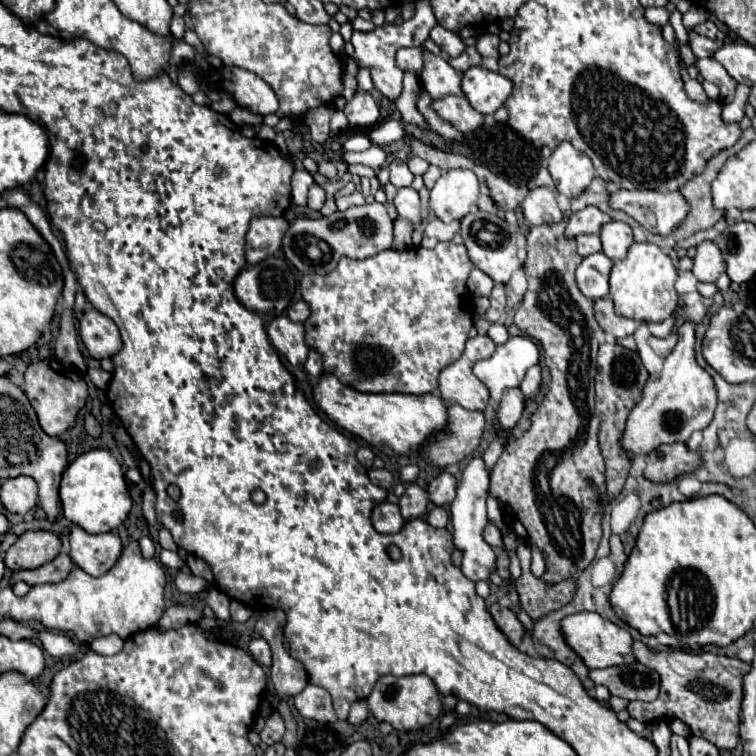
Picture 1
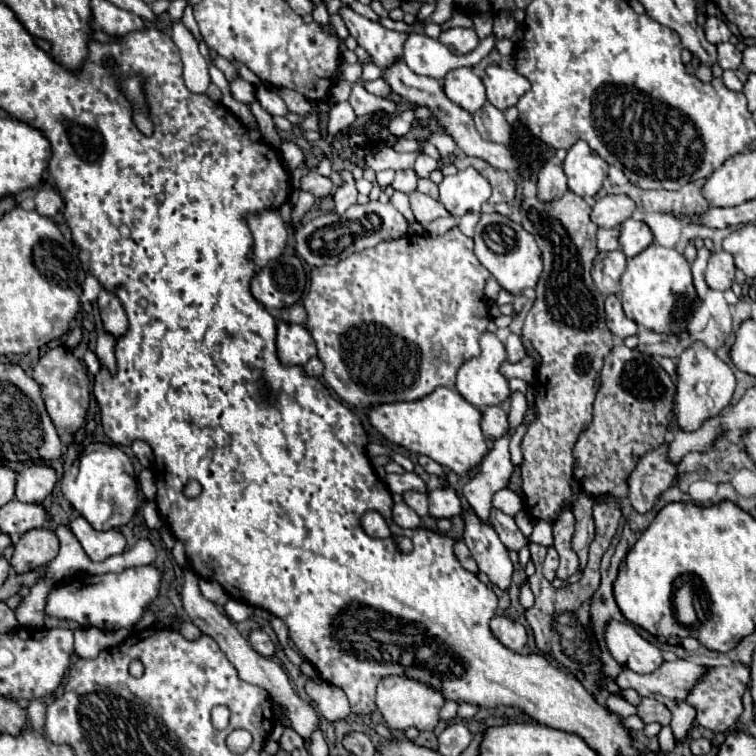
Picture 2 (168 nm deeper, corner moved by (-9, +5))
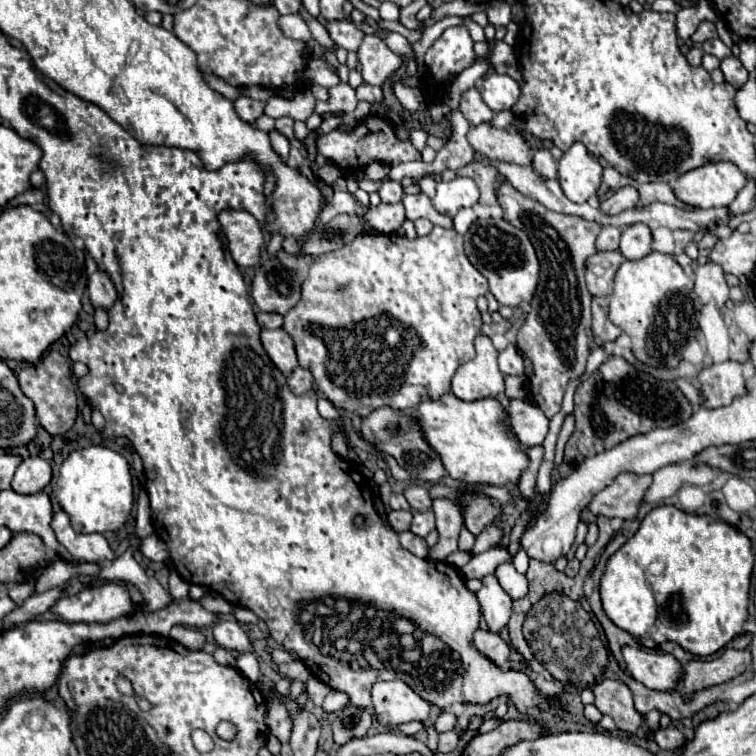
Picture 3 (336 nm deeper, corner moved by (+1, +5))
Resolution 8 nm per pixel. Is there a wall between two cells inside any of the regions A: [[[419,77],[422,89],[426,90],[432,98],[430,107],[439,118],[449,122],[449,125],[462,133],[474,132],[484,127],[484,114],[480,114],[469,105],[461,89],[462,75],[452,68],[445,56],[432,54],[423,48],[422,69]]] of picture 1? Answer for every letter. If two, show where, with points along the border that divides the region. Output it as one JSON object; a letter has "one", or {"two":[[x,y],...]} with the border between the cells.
{"A":{"two":[[462,95],[447,94],[432,99]]}}

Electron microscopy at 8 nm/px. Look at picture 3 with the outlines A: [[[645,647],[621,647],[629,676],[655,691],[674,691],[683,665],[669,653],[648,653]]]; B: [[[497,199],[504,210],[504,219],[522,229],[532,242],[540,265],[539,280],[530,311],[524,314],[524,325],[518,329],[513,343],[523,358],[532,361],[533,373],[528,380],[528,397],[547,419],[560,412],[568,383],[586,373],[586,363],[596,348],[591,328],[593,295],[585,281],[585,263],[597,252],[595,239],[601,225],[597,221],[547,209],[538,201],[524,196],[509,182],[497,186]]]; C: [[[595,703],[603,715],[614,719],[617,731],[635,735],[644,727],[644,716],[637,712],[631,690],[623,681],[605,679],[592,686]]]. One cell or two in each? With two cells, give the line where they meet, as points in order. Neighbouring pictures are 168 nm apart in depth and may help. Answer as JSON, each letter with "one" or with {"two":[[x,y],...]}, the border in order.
{"A":"one","B":"one","C":"one"}

